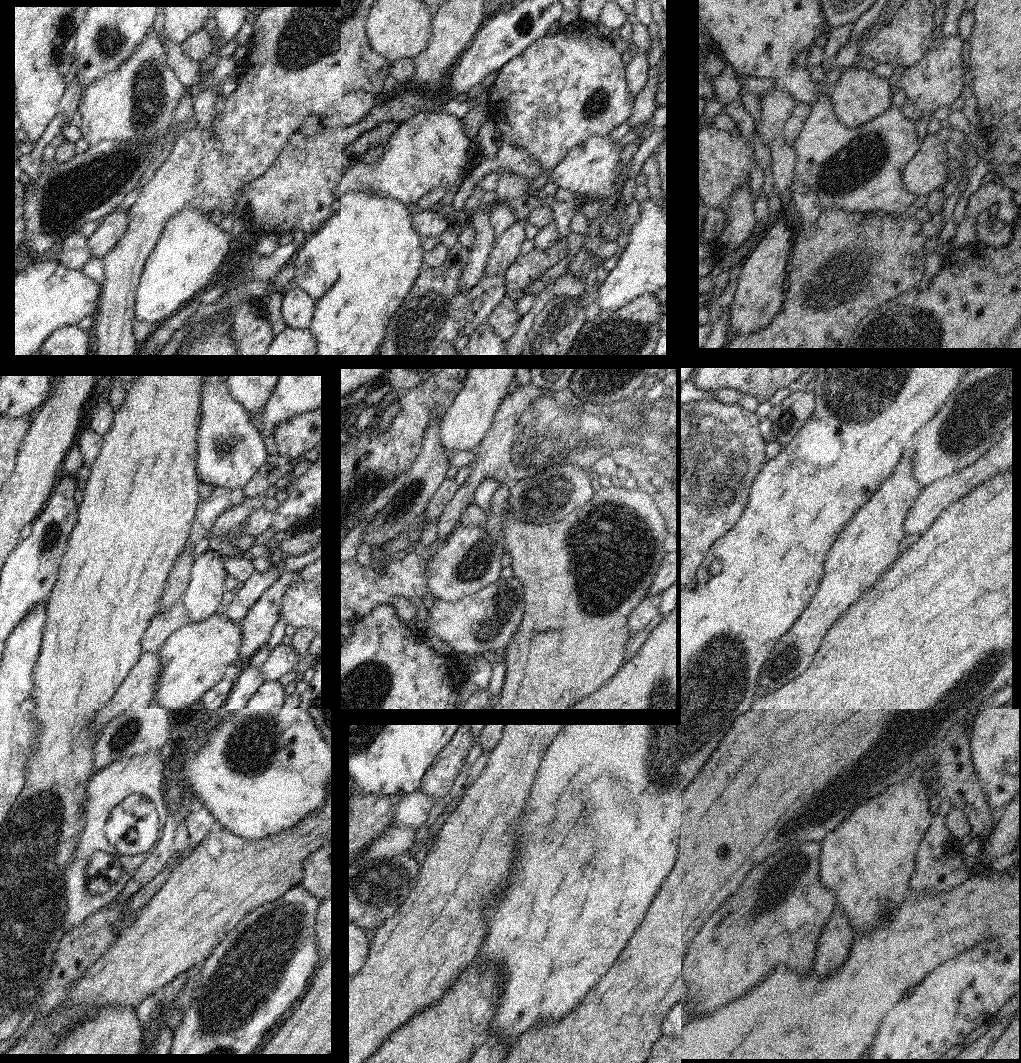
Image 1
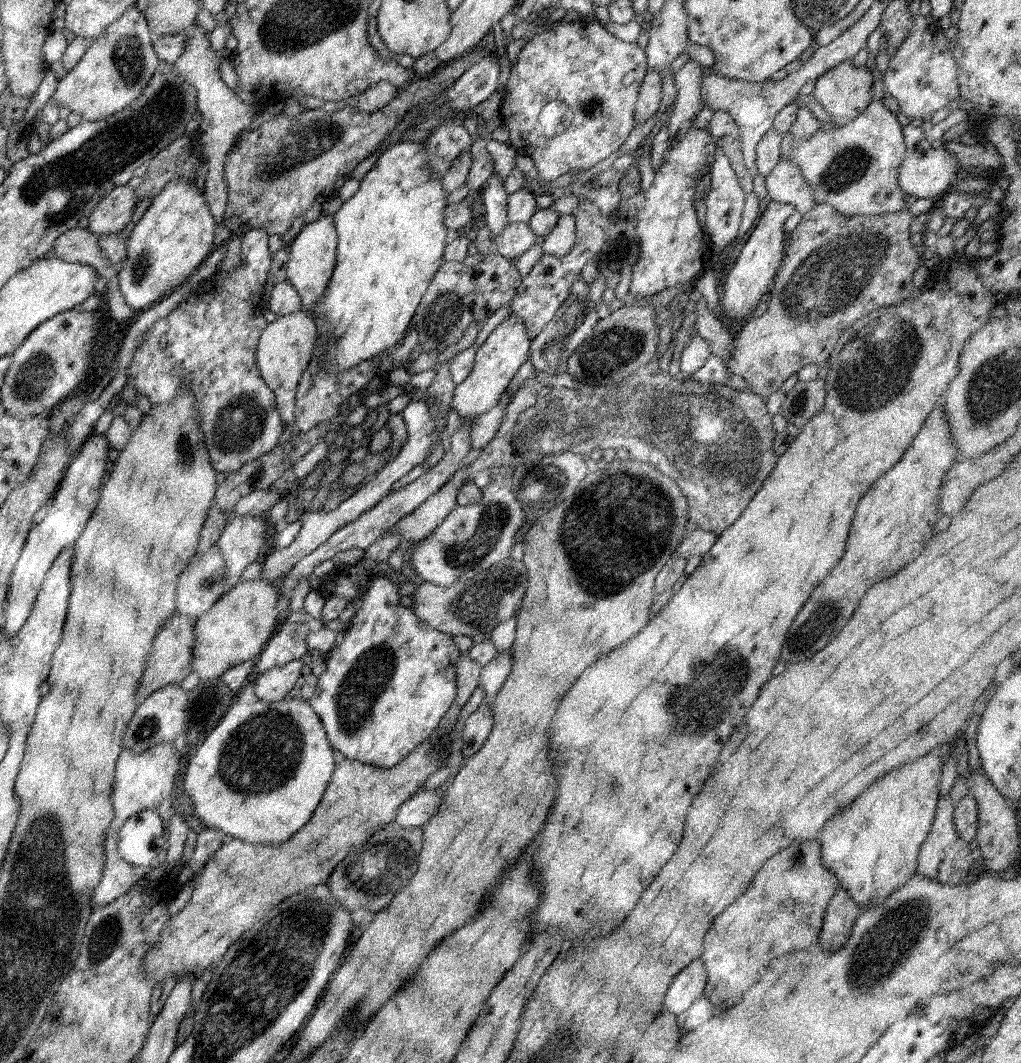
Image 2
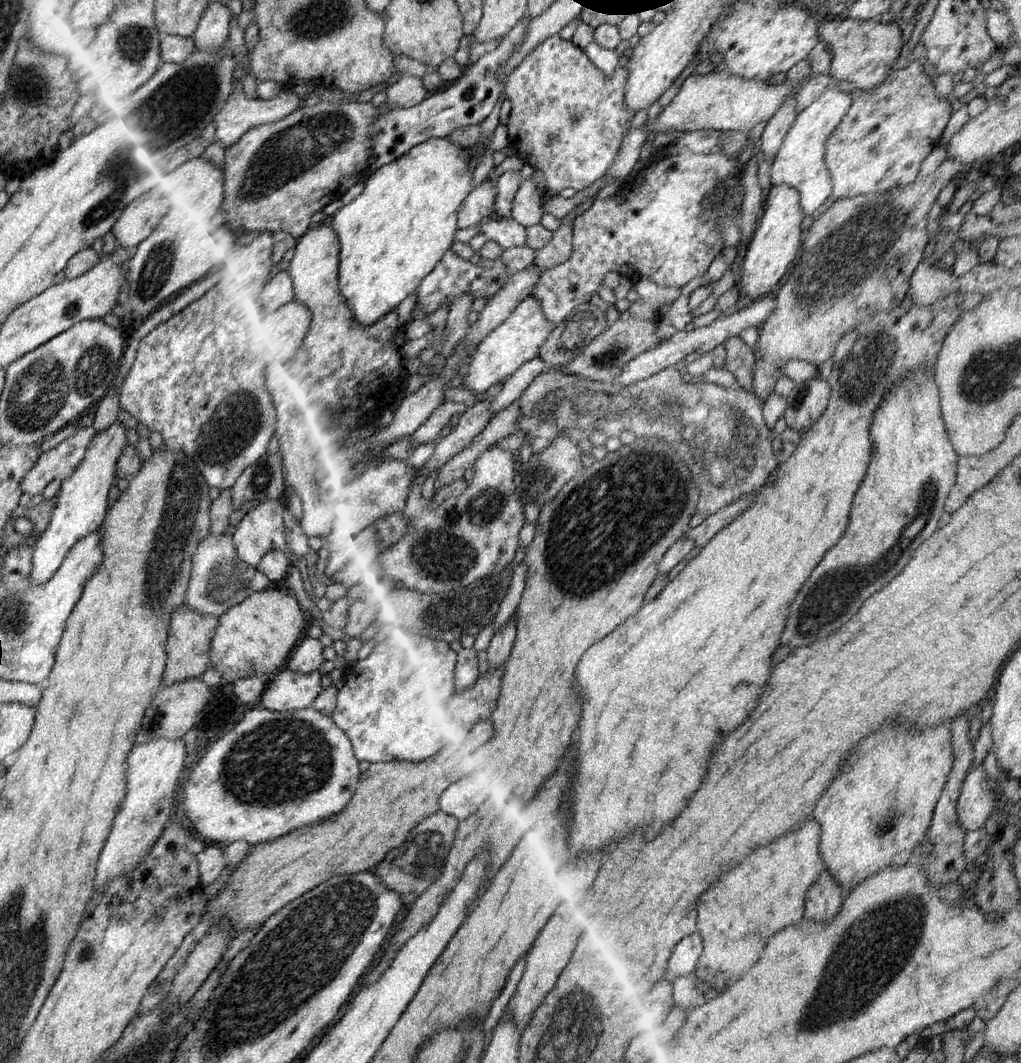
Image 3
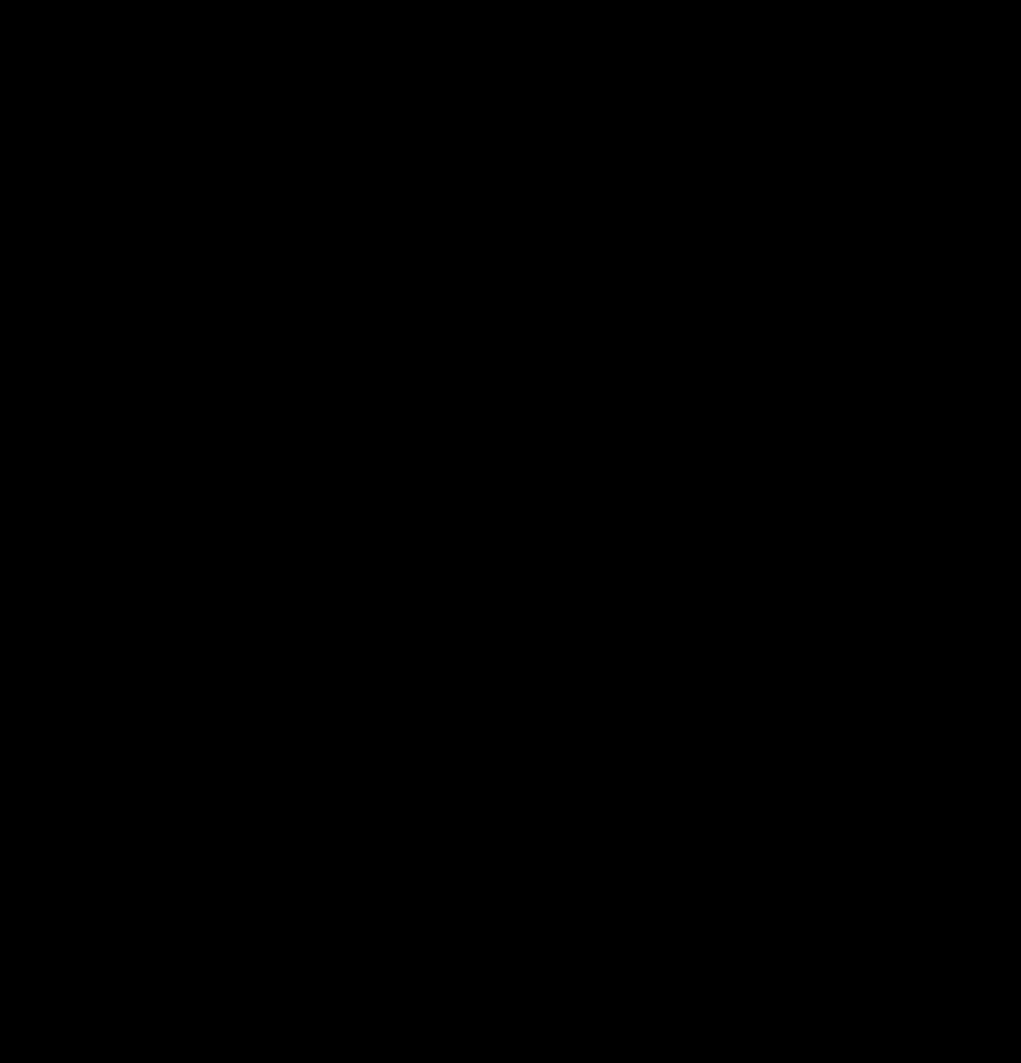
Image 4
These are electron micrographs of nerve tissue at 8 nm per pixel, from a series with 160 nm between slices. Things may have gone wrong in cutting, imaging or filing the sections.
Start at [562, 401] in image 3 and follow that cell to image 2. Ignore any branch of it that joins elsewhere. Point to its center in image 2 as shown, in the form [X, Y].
[717, 443]

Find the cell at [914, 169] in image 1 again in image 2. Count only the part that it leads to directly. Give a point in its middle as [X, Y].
[927, 173]

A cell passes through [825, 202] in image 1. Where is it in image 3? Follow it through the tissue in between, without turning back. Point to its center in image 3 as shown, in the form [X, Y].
[882, 142]

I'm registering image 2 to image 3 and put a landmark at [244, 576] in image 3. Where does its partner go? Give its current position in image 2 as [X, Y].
[237, 563]

